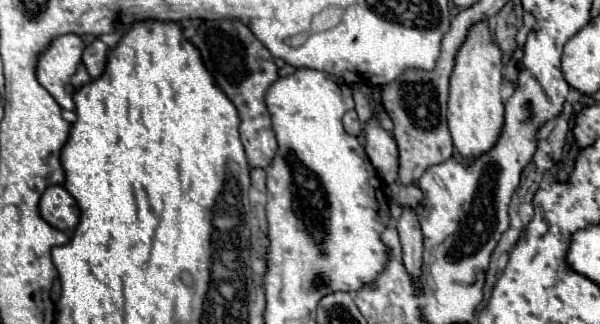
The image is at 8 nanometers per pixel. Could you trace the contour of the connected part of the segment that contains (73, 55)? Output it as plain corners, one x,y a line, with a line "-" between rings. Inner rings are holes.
65,34
55,38
37,62
37,80
65,110
75,110
73,92
91,80
81,60
83,48
77,34

